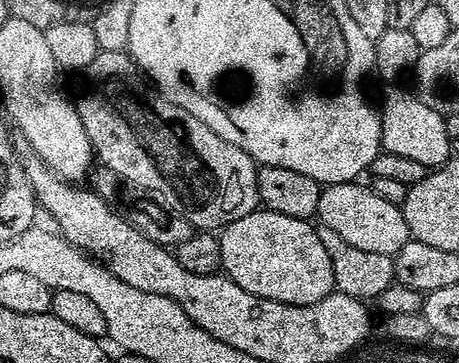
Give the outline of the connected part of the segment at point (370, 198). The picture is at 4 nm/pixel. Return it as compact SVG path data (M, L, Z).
M359 181L334 182L325 185L320 192L316 218L319 225L334 228L346 244L354 244L354 248L362 248L362 252L378 252L379 254L395 254L410 241L408 225L401 207L382 200L371 185L360 186Z

